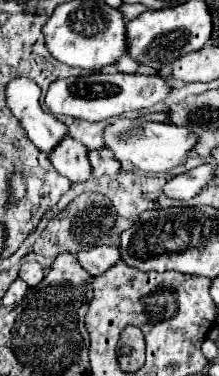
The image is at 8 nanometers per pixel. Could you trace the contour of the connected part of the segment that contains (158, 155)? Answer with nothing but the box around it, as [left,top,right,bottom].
[104,119,198,173]

